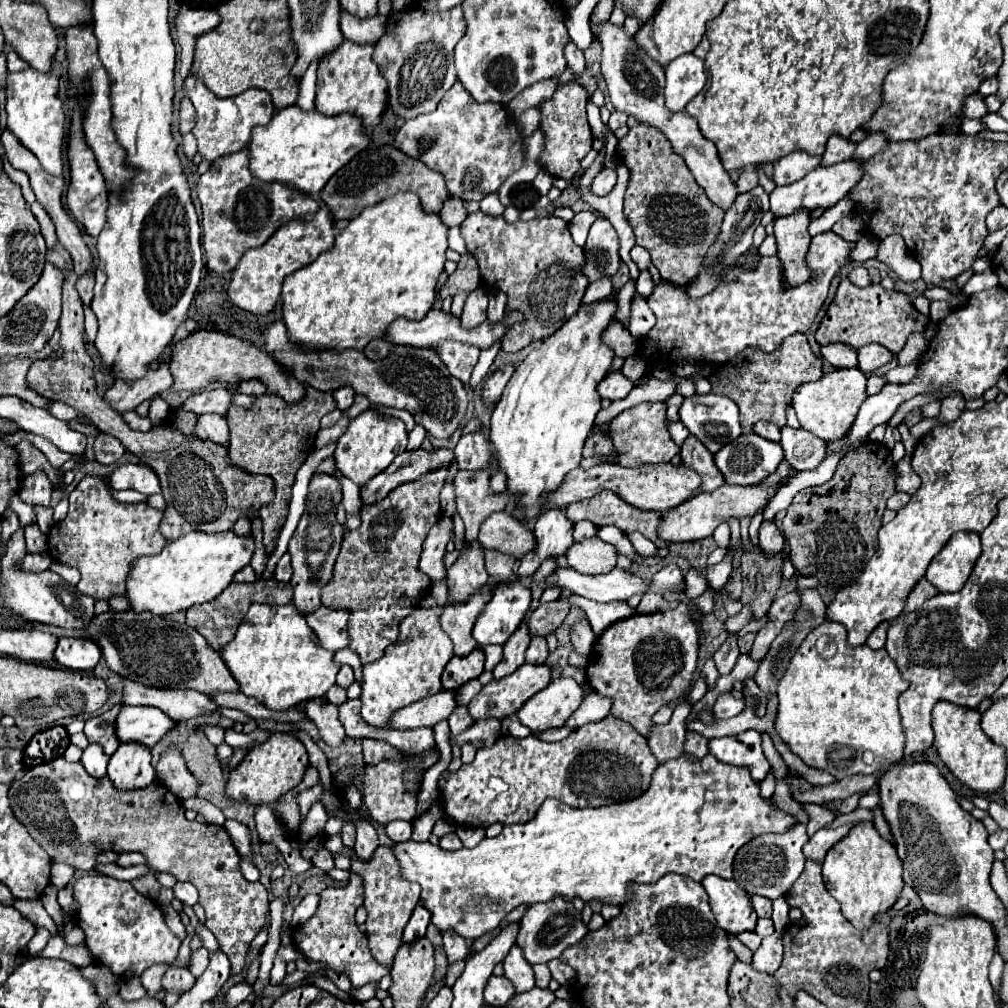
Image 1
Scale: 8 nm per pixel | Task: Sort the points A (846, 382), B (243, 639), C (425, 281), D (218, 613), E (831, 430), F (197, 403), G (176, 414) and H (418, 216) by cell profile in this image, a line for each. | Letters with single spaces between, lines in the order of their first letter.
A E
B
C H
D
F
G

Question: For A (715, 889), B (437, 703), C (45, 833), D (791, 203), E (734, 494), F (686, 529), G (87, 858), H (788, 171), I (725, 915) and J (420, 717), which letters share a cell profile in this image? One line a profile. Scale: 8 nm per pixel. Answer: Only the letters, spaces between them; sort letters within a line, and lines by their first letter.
A I
B J
C G
D
E F
H

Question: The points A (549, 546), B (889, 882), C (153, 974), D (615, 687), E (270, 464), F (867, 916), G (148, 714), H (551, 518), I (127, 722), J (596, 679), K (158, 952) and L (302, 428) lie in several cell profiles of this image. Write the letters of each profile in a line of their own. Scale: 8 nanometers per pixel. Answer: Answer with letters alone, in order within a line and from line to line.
A H
B F
C
D J
E L
G I
K

